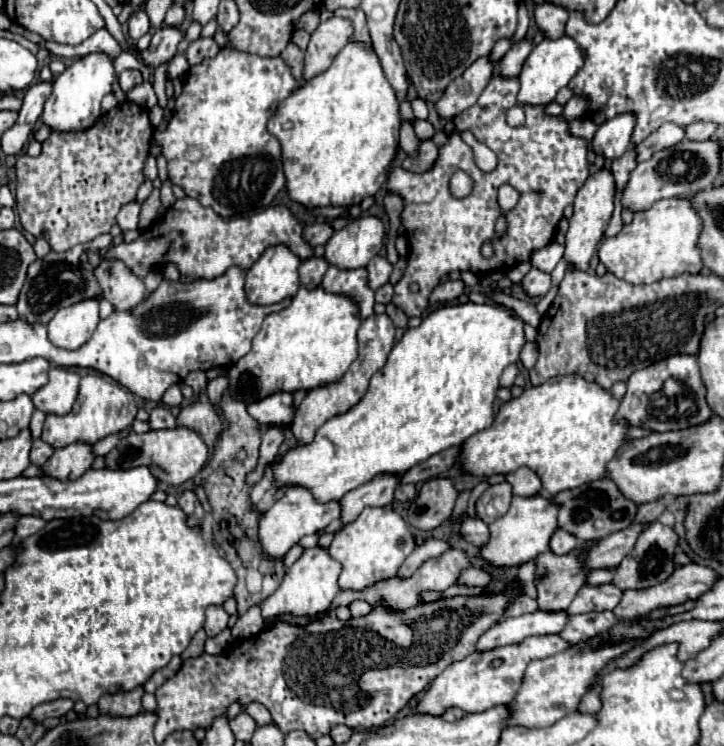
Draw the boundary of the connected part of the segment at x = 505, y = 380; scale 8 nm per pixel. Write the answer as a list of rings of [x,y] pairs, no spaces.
[[[509,364],[505,370],[503,370],[503,374],[501,374],[501,386],[507,386],[507,388],[511,388],[513,386],[513,382],[515,382],[515,378],[517,378],[517,374],[519,374],[519,368],[517,368],[517,364]]]

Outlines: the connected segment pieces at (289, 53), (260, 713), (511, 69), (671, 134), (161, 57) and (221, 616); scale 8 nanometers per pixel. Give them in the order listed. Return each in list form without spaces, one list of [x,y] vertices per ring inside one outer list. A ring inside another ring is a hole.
[[[293,42],[281,52],[281,56],[283,56],[283,60],[291,66],[291,70],[293,70],[293,76],[295,76],[295,80],[299,82],[301,78],[303,78],[303,66],[305,66],[305,52],[301,50],[301,48],[297,48]]]
[[[251,702],[249,706],[245,706],[245,712],[247,712],[259,726],[271,722],[271,714],[269,714],[269,710],[267,710],[265,706],[257,704],[257,702]]]
[[[523,38],[523,40],[515,42],[511,46],[511,50],[501,60],[501,76],[507,76],[507,78],[517,76],[521,72],[521,66],[523,66],[525,58],[531,54],[531,50],[533,50],[533,42],[529,38]]]
[[[667,122],[665,126],[657,128],[653,134],[649,134],[649,138],[645,138],[641,144],[637,144],[637,160],[649,160],[653,156],[653,152],[675,146],[677,142],[681,142],[685,138],[685,128],[681,126],[673,126],[673,122]]]
[[[161,26],[155,30],[153,38],[151,38],[151,44],[147,50],[139,52],[143,62],[151,68],[163,64],[163,62],[169,62],[175,52],[177,52],[177,44],[185,38],[185,34],[175,28],[175,26]]]
[[[209,606],[207,614],[205,614],[205,632],[209,638],[217,636],[219,632],[223,632],[227,628],[229,622],[229,614],[221,608],[221,606]]]

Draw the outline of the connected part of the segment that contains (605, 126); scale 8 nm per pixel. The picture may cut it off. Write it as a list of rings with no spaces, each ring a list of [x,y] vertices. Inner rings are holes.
[[[619,114],[617,118],[603,122],[591,140],[593,150],[603,154],[605,158],[623,156],[631,146],[635,122],[637,122],[635,114]]]

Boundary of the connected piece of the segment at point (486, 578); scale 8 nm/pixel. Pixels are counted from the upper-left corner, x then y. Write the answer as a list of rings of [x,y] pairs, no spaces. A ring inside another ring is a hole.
[[[471,566],[471,568],[467,568],[461,576],[459,576],[459,584],[467,584],[467,586],[489,586],[491,584],[491,580],[493,580],[493,576],[491,576],[491,572],[489,570],[485,570],[485,568],[475,568],[475,566]]]

